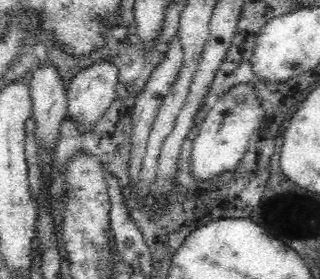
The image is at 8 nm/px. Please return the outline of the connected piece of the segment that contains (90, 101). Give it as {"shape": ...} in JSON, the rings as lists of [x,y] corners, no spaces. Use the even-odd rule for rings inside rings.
{"shape":[[[98,62],[80,73],[77,73],[67,86],[67,118],[73,120],[78,126],[78,132],[86,135],[106,115],[111,103],[116,99],[116,86],[118,79],[117,66],[112,62]]]}

